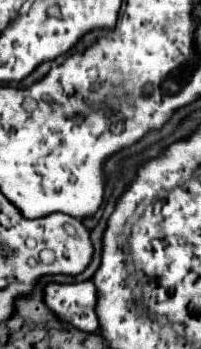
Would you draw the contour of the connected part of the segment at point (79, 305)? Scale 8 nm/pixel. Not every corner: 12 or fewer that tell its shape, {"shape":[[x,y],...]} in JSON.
{"shape":[[47,283],[43,301],[61,321],[95,333],[95,285]]}

